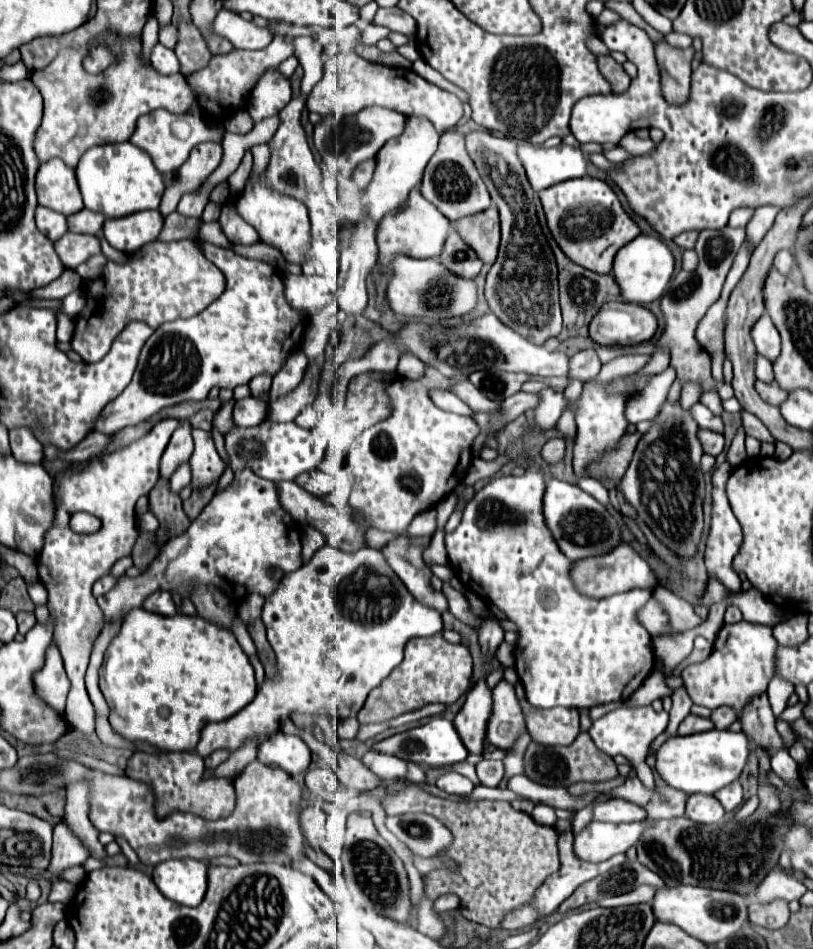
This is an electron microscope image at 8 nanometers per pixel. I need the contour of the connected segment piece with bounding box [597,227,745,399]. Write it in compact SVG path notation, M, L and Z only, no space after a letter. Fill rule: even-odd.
M723 227L723 229L715 229L715 231L701 231L701 235L697 239L697 245L695 245L695 253L699 257L697 269L693 273L675 275L669 283L669 291L661 297L661 313L663 313L663 319L665 319L665 329L663 329L661 337L655 343L649 343L649 345L597 347L601 363L607 363L607 361L611 361L615 357L621 357L621 355L631 355L631 353L653 355L657 349L669 349L669 355L671 355L669 365L675 369L677 379L681 381L681 385L699 383L701 393L707 393L707 391L715 389L721 399L733 397L731 387L713 379L711 359L709 359L707 351L703 351L699 341L695 339L695 329L697 329L699 321L703 319L703 315L707 313L709 305L713 305L719 299L725 277L727 277L727 273L733 265L733 259L737 255L739 247L743 245L743 241L745 241L745 229L743 227Z

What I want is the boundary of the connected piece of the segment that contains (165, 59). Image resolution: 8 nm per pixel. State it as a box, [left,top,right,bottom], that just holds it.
[151,43,179,75]

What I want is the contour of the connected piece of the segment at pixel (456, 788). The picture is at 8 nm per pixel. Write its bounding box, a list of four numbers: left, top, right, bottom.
[437,771,475,795]

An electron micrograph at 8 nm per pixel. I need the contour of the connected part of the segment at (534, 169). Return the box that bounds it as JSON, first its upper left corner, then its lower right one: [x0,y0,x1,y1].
[517,141,589,193]

